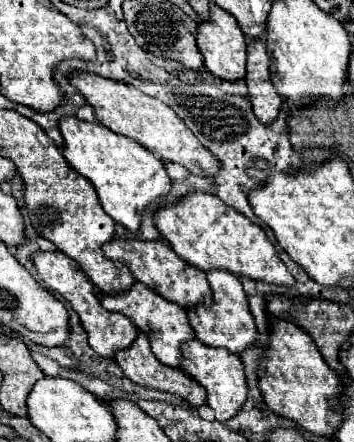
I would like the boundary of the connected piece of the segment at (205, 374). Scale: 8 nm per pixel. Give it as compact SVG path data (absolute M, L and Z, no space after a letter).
M198 340L184 344L182 370L206 388L208 406L214 410L218 422L228 422L232 416L236 416L236 412L240 412L244 400L248 398L248 380L244 376L242 360L222 348L210 348L206 344L200 344Z

